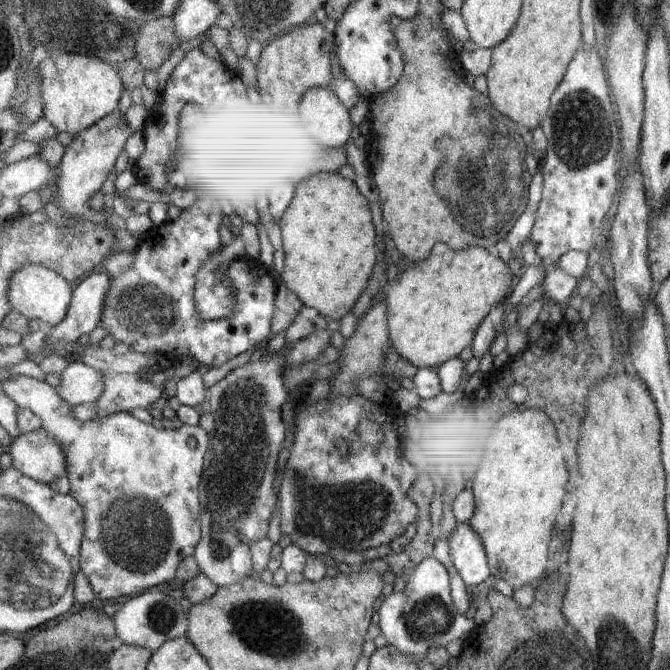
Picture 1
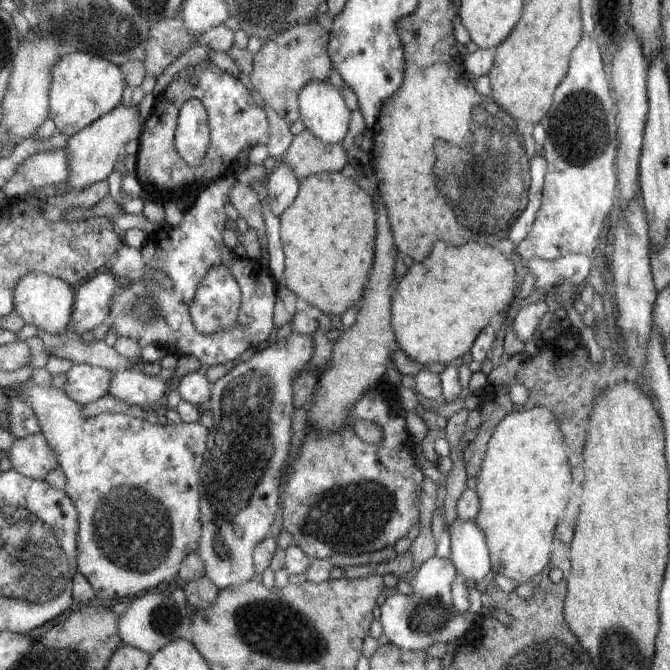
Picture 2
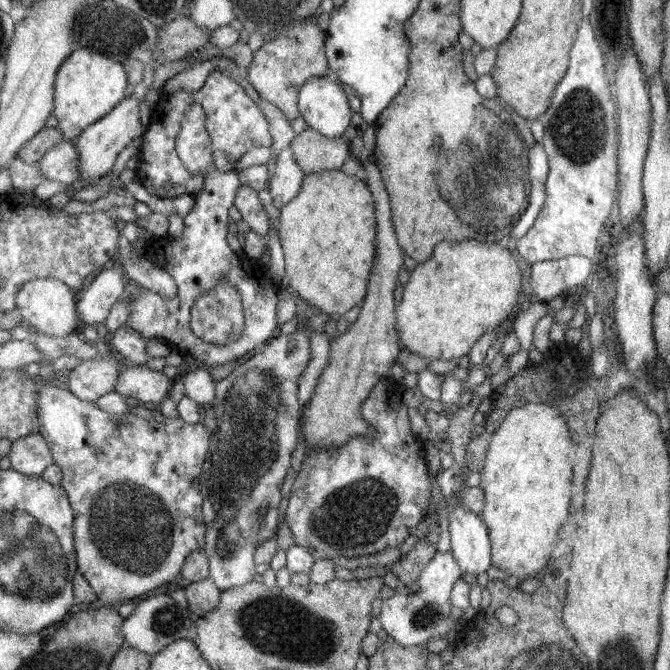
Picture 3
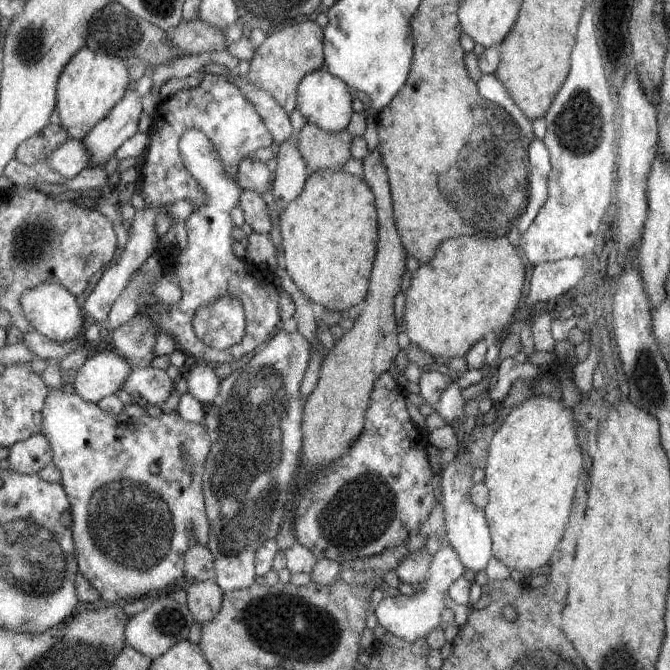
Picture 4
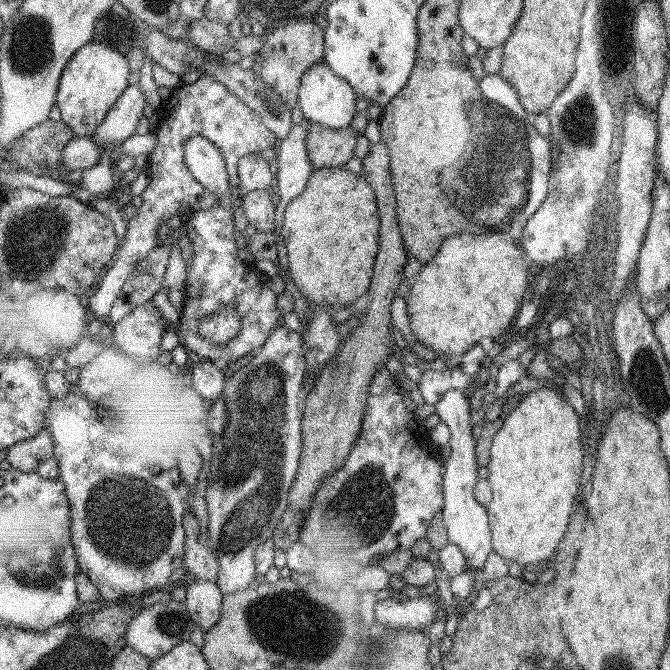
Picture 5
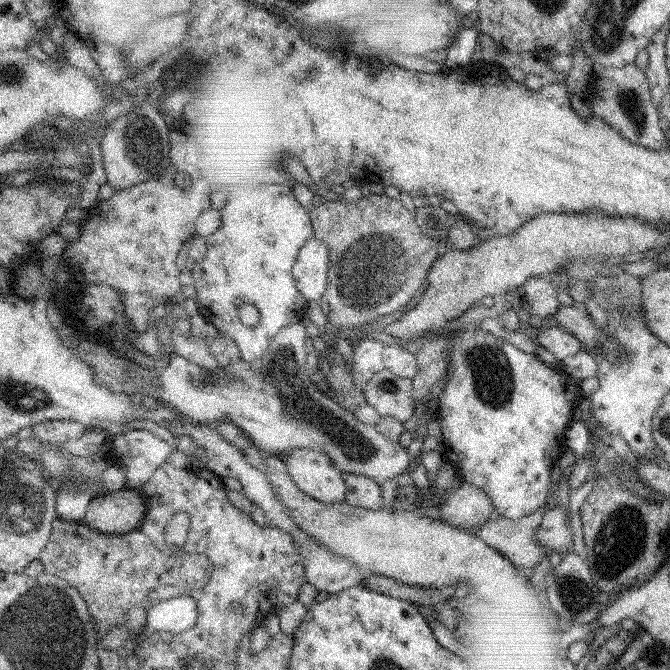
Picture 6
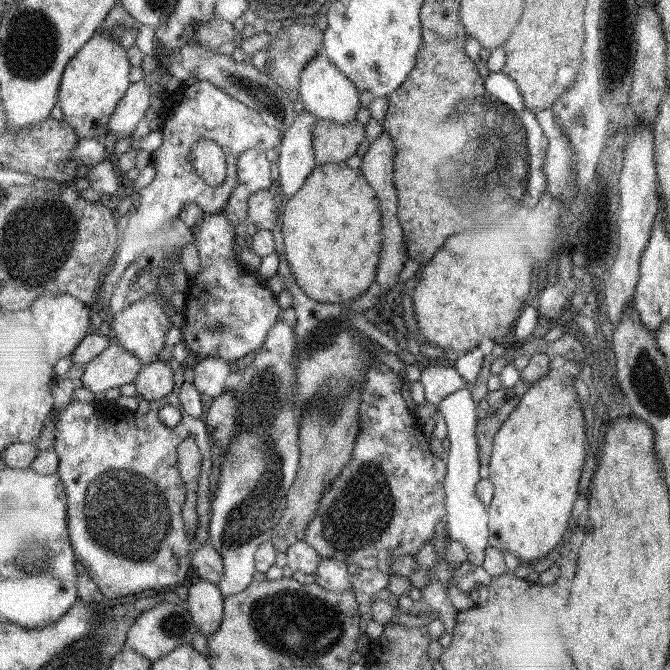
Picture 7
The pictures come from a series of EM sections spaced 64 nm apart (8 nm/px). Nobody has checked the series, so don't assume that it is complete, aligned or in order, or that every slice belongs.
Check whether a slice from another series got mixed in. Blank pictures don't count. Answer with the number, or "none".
6

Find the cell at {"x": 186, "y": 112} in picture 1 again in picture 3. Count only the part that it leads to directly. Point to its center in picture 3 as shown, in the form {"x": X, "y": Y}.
{"x": 198, "y": 260}

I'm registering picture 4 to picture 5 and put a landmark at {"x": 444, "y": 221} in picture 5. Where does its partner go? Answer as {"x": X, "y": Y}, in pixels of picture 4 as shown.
{"x": 444, "y": 221}

